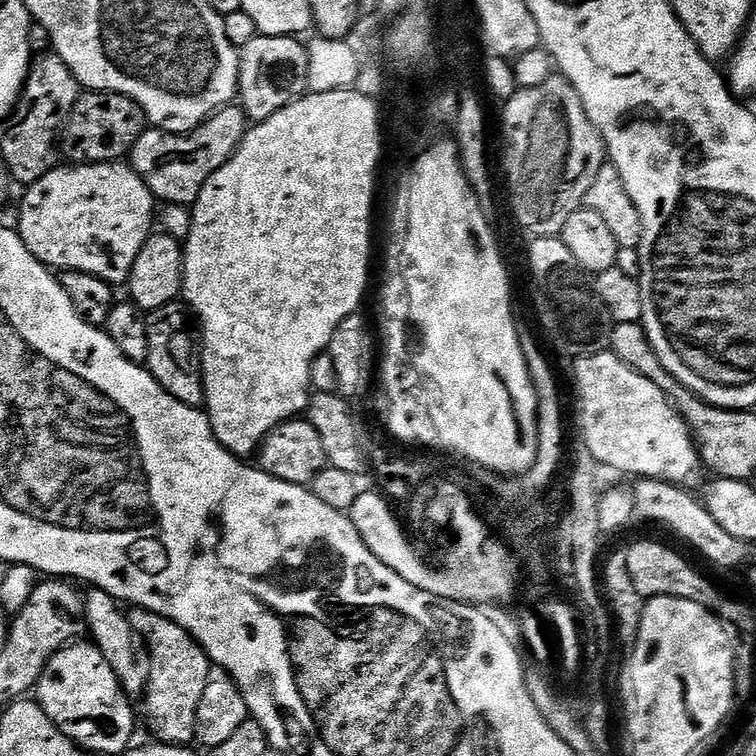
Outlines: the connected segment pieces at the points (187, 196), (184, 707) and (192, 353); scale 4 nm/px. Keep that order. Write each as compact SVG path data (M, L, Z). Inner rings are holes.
M229 106L209 116L192 132L145 130L131 150L130 166L143 178L157 201L191 206L196 203L210 174L235 154L249 127L250 121L244 115L244 109Z
M143 610L129 611L128 620L151 659L155 675L160 675L164 684L172 684L176 680L176 688L152 686L143 697L142 703L148 711L148 724L156 731L155 739L162 744L191 745L196 739L196 715L210 671L208 655L199 642L173 620Z
M173 302L155 308L147 313L148 326L148 358L146 367L160 385L178 402L189 404L191 408L200 408L204 402L204 375L200 369L200 353L198 340L191 336L194 328L188 325L190 312L183 303Z

